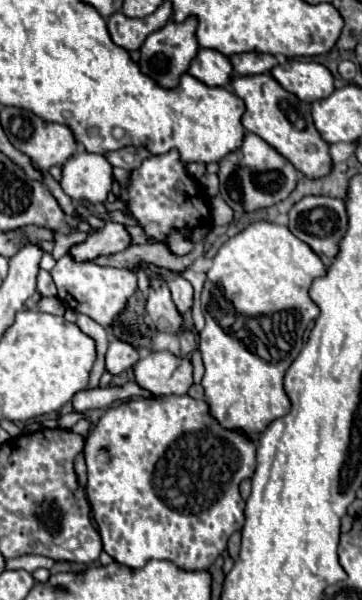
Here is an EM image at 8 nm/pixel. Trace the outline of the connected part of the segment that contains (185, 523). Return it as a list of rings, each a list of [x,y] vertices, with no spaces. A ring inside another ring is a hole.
[[[169,395],[169,397],[161,397],[161,399],[147,399],[147,401],[129,401],[129,403],[121,403],[119,407],[109,409],[97,423],[95,431],[87,437],[85,443],[85,465],[87,465],[87,495],[89,495],[89,503],[93,509],[93,517],[99,525],[99,535],[103,541],[103,549],[121,565],[127,565],[131,569],[139,569],[143,567],[149,559],[165,559],[171,561],[173,565],[177,565],[183,571],[205,571],[209,569],[215,559],[227,549],[227,541],[229,537],[243,529],[243,507],[245,501],[239,493],[239,485],[245,479],[251,479],[251,475],[255,473],[255,443],[251,443],[247,437],[235,433],[235,431],[227,431],[223,427],[219,427],[219,423],[207,413],[207,403],[205,401],[197,401],[189,395]]]

